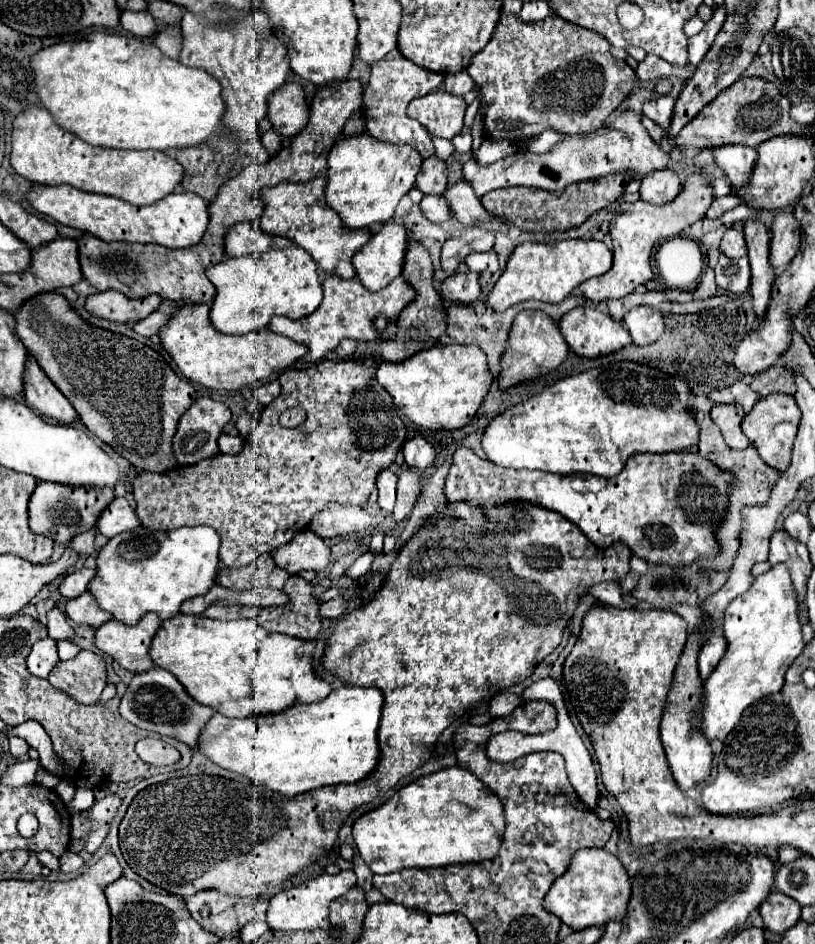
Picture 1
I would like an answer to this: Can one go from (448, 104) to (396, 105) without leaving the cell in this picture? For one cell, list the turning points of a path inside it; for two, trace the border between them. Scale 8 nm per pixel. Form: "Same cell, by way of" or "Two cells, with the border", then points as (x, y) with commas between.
Two cells, with the border (432, 137), (420, 122), (408, 117), (406, 111), (412, 99), (417, 99), (442, 89)

